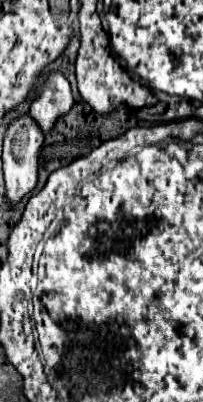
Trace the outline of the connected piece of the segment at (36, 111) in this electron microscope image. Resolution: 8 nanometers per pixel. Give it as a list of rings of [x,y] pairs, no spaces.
[[[50,71],[48,79],[42,83],[38,95],[30,105],[30,115],[36,119],[36,123],[40,123],[44,133],[48,133],[54,127],[56,119],[66,115],[72,105],[74,99],[68,79],[62,75],[62,71]]]

